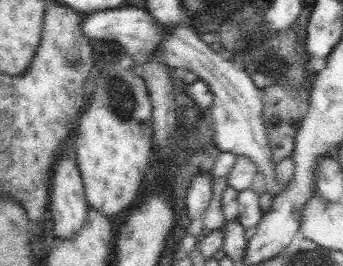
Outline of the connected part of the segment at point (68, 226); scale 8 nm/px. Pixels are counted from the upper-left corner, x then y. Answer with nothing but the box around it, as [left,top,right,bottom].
[48,152,88,240]

